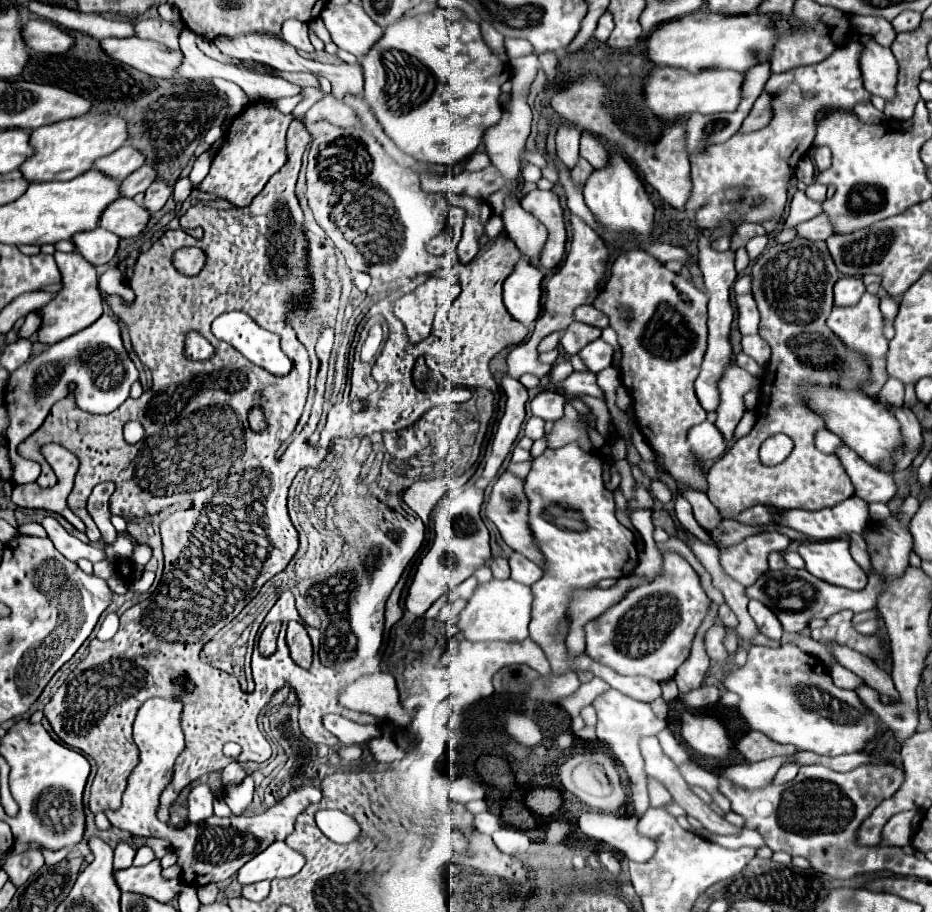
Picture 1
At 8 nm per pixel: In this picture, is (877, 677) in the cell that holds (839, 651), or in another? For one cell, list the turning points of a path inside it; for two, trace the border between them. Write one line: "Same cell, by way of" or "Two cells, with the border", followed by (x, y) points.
Same cell, by way of (858, 663)

